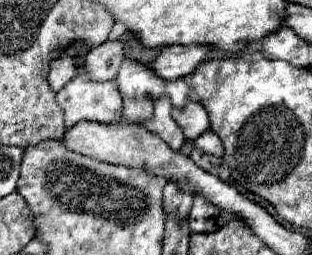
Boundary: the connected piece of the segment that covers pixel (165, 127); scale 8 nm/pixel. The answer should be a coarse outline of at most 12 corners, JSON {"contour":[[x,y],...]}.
{"contour":[[155,100],[155,112],[143,126],[179,150],[181,128],[171,118],[171,100]]}

